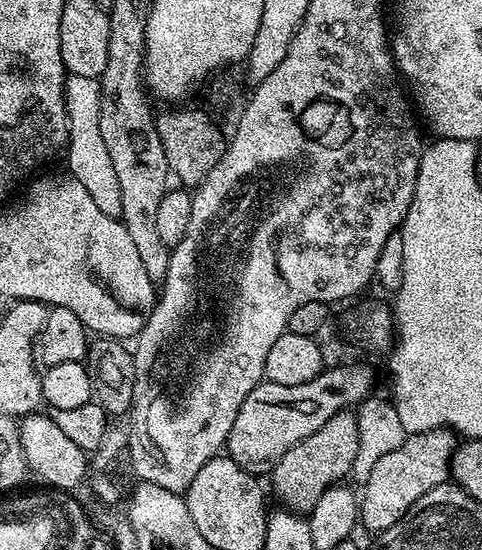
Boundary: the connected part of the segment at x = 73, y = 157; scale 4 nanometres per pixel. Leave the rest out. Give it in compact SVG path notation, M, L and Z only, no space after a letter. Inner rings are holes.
M68 75L65 98L67 99L67 117L69 118L69 126L67 127L69 138L65 149L66 171L85 186L86 193L93 198L95 205L102 213L118 218L122 217L121 182L117 182L117 173L113 170L113 158L109 158L109 150L105 146L105 141L101 139L101 126L97 119L101 102L98 80Z

